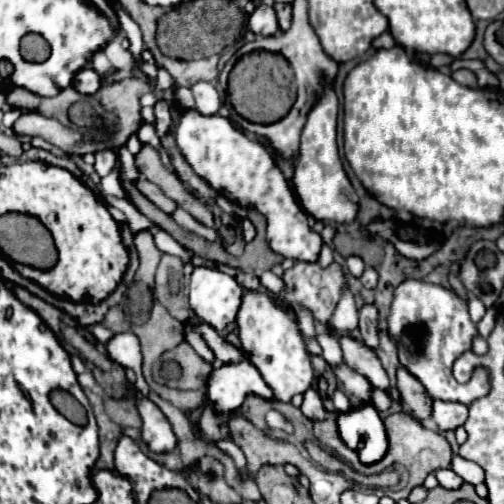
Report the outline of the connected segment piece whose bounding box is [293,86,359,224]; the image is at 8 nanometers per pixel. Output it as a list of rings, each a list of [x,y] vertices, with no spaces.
[[[325,86],[319,102],[313,106],[307,118],[307,126],[301,132],[301,150],[299,160],[295,162],[293,176],[295,192],[299,194],[301,206],[321,222],[351,224],[359,214],[359,198],[343,170],[337,148],[337,96],[331,86]]]

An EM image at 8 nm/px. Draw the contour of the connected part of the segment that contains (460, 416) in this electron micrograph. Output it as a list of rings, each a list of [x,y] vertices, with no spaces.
[[[435,400],[433,404],[433,420],[437,422],[439,430],[455,430],[457,426],[465,424],[469,408],[461,402],[443,402]]]

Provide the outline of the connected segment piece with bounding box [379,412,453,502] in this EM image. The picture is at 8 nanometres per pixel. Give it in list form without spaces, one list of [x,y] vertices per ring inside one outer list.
[[[399,412],[399,414],[389,414],[389,422],[387,422],[387,432],[389,432],[389,450],[385,454],[383,460],[379,460],[379,464],[403,464],[409,472],[409,484],[407,488],[403,488],[401,492],[397,492],[397,496],[393,496],[393,500],[401,500],[407,498],[409,492],[423,484],[425,476],[429,472],[435,472],[439,468],[449,468],[451,460],[453,460],[453,450],[447,442],[447,438],[439,432],[433,432],[429,428],[425,428],[415,416],[407,414],[407,412]]]

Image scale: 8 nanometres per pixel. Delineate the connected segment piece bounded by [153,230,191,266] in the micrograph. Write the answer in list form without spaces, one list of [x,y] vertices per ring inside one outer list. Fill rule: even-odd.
[[[157,230],[153,236],[155,236],[155,244],[157,244],[157,248],[159,248],[161,252],[175,254],[175,256],[179,256],[179,258],[183,260],[185,266],[191,266],[191,252],[185,250],[171,234],[167,234],[165,230]]]

